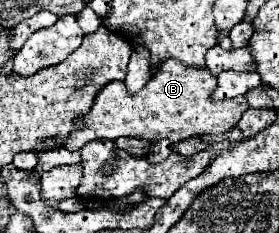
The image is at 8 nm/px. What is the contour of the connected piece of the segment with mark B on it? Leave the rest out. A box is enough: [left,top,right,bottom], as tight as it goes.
[65,59,249,151]

